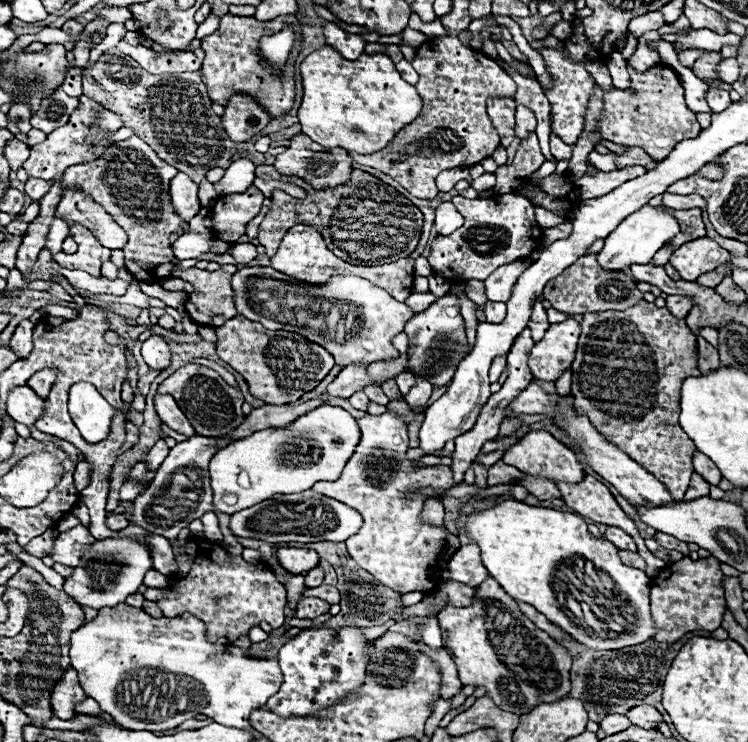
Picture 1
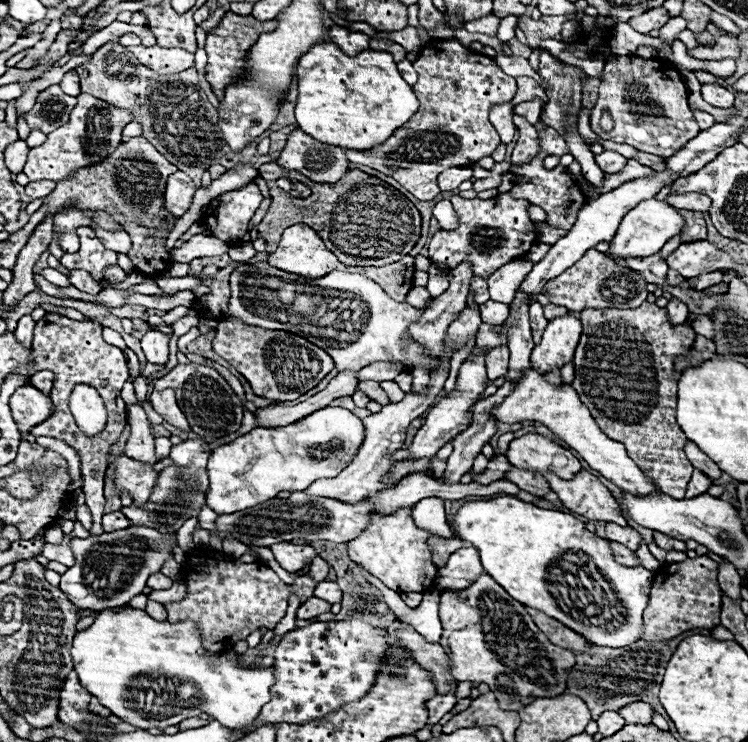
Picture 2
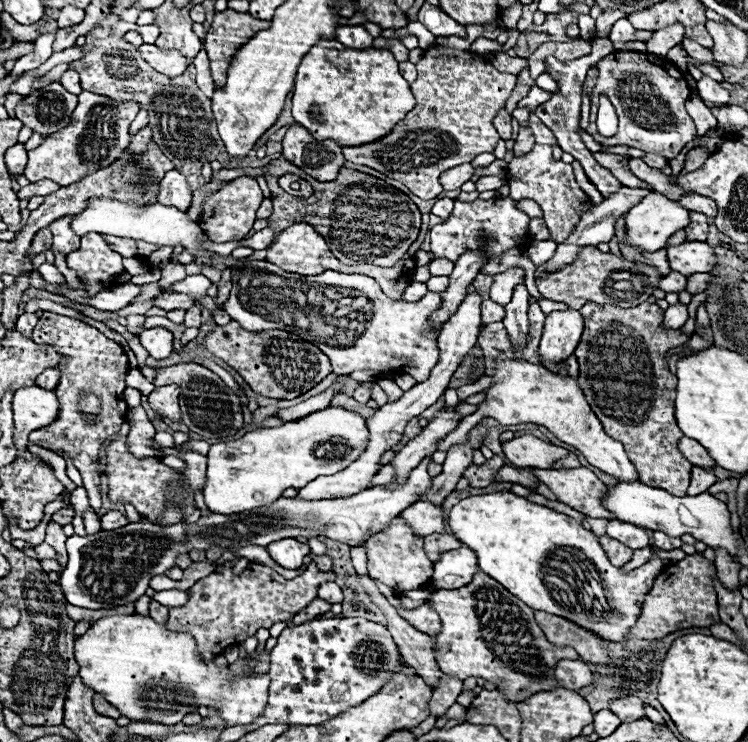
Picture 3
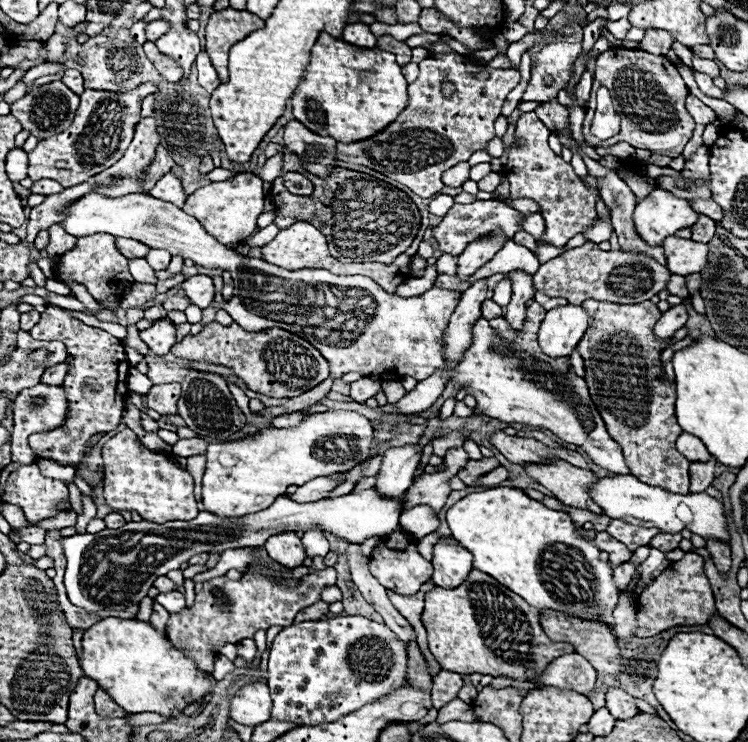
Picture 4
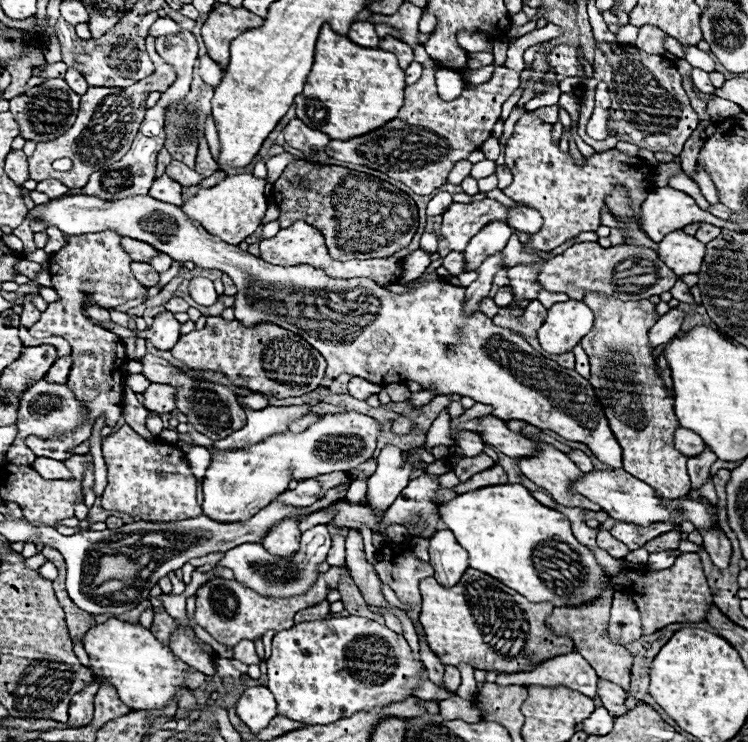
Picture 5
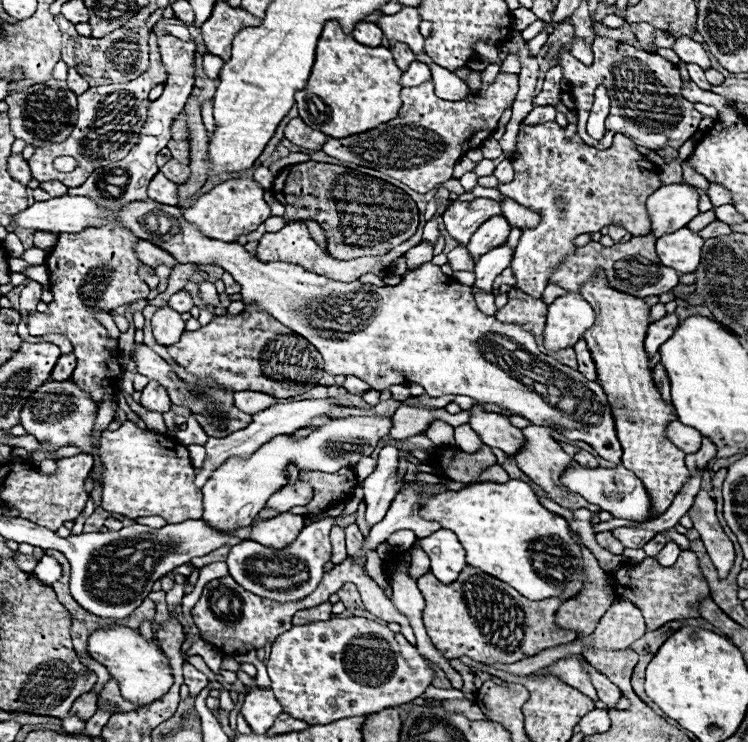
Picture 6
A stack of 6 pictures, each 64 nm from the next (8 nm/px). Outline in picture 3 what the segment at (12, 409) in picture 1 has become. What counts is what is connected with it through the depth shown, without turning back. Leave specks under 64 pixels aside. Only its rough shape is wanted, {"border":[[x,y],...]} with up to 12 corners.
{"border":[[54,390],[14,392],[14,446],[28,452],[28,434],[56,422]]}

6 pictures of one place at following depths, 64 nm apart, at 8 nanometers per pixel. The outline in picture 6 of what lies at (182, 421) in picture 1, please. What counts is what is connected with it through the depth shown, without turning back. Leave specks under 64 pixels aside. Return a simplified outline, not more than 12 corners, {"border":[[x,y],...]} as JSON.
{"border":[[160,384],[142,388],[140,404],[154,412],[168,412],[172,402]]}

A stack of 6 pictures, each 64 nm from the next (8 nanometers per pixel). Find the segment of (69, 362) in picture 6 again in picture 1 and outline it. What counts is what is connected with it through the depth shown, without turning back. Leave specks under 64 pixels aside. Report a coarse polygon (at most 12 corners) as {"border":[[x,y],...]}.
{"border":[[38,370],[28,380],[38,396],[46,398],[56,372]]}

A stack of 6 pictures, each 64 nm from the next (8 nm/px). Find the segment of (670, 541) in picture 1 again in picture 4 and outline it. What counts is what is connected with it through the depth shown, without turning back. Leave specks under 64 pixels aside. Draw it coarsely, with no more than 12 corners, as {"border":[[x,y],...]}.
{"border":[[680,534],[654,536],[648,546],[662,552],[678,548]]}

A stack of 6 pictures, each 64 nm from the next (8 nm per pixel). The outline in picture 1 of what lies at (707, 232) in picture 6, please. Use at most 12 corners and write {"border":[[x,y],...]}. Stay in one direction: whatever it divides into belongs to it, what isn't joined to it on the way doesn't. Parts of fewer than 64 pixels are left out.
{"border":[[702,210],[672,212],[680,222],[674,248],[706,236]]}

